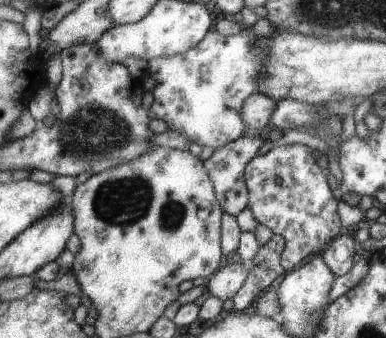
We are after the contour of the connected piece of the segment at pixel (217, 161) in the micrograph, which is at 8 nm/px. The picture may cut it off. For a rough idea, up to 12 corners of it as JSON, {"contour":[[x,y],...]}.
{"contour":[[238,137],[204,161],[223,212],[250,204],[246,166],[264,143]]}

